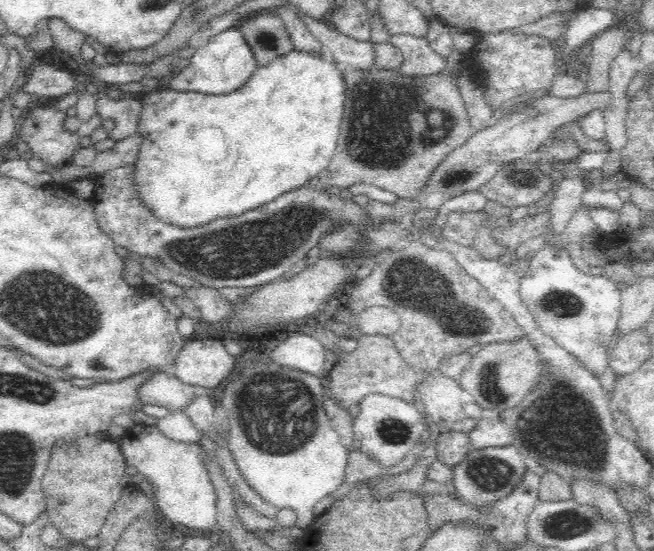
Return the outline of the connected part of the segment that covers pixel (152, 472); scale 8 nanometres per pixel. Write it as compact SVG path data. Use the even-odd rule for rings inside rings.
M136 424L134 428L126 430L120 442L122 456L126 462L136 468L144 478L154 488L154 502L160 506L160 516L166 518L168 522L176 526L188 526L188 528L198 528L200 532L206 534L216 534L218 532L218 522L216 522L216 494L212 488L212 482L208 478L206 468L202 466L200 452L196 444L184 444L170 440L162 436L156 426L146 426L146 424Z

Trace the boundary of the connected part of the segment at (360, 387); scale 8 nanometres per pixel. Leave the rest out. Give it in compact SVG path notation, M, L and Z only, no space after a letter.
M358 336L358 348L354 352L336 352L336 364L330 370L330 394L346 408L358 406L360 398L368 394L384 394L414 404L414 386L418 382L418 370L408 366L396 352L388 336Z

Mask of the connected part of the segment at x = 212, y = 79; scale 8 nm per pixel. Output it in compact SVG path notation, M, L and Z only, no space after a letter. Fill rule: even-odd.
M240 28L224 30L222 34L212 36L204 46L196 48L188 60L190 64L184 70L174 70L174 74L164 80L166 82L164 90L180 94L206 94L206 96L236 94L236 90L248 84L248 80L252 80L252 74L258 70L256 54L252 52L246 34Z

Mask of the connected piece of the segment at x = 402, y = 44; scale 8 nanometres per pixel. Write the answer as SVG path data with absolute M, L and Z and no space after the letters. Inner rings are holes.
M390 36L388 40L390 46L402 50L404 54L404 64L398 68L402 74L422 74L422 76L432 76L444 70L446 62L440 54L436 54L426 38L416 38L416 36Z

